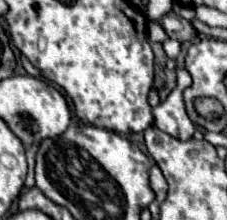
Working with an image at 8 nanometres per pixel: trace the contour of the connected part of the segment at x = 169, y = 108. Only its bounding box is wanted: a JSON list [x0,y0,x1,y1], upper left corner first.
[153,88,195,140]

